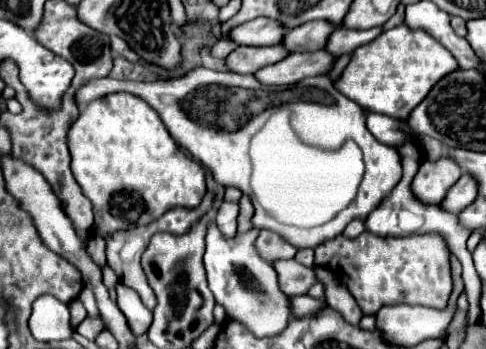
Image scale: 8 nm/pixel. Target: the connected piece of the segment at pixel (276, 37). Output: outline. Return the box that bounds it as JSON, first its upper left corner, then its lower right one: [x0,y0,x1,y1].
[230,18,284,46]

